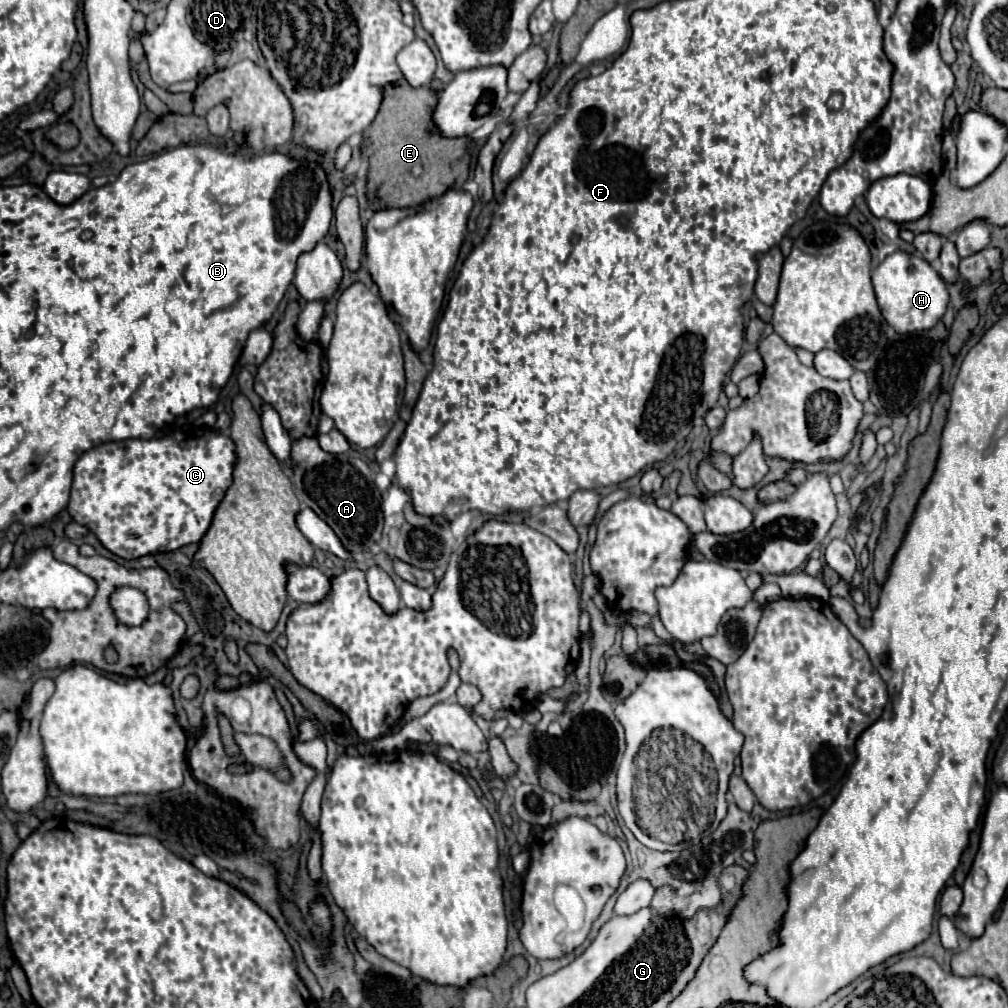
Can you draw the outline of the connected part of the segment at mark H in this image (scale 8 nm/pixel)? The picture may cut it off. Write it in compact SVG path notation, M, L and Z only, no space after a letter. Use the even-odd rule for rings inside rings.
M908 252L890 254L872 272L872 284L874 284L876 300L878 300L878 306L880 306L884 320L898 334L930 330L936 326L936 322L946 312L946 306L948 306L946 282L918 254L908 254Z

